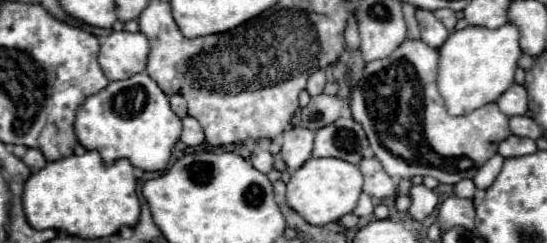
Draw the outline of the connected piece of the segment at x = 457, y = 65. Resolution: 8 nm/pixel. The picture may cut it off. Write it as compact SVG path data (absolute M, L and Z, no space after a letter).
M514 23L502 25L502 29L482 29L476 25L454 31L440 47L438 89L446 101L450 115L466 115L474 109L496 101L512 83L514 71L522 49L518 45L520 31Z

